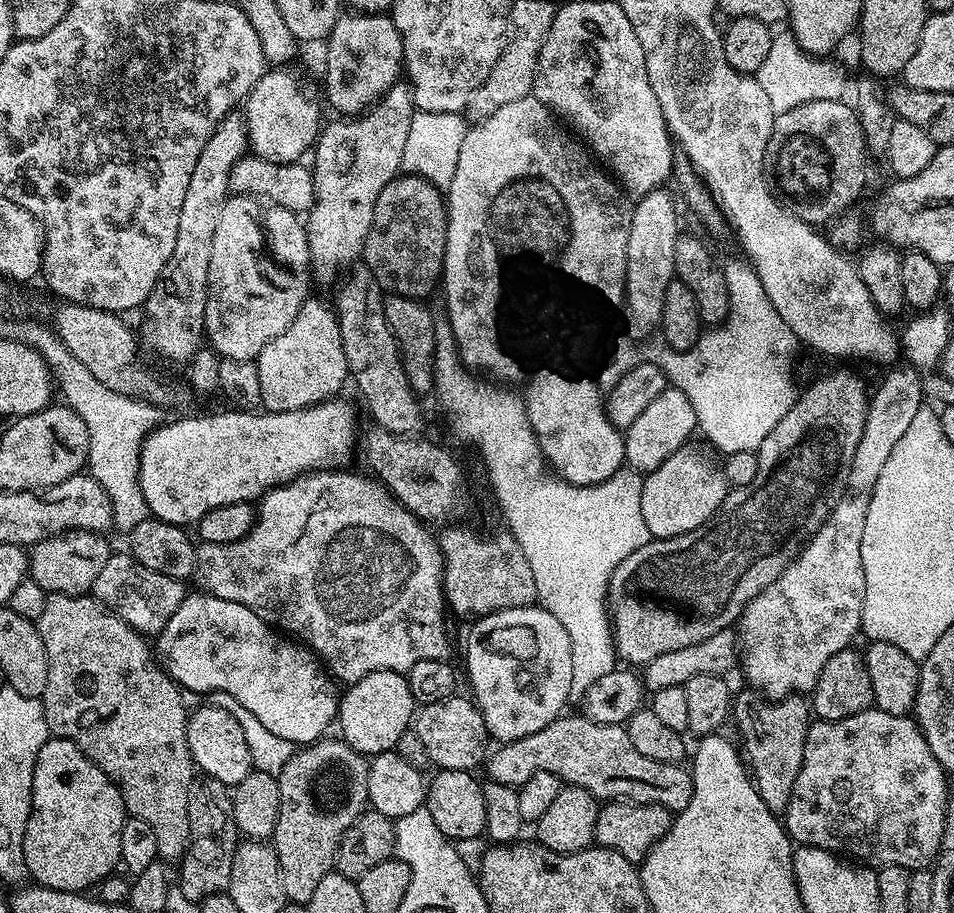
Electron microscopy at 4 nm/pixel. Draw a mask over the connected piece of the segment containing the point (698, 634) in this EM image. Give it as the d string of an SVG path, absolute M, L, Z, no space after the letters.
M832 372L829 376L814 381L805 392L803 389L797 395L796 403L790 406L790 410L784 415L782 422L778 422L778 426L774 426L774 430L770 430L770 434L766 434L762 446L756 452L758 474L754 478L754 482L750 482L750 486L745 488L731 489L724 497L723 505L716 513L714 522L703 524L698 526L698 530L674 538L649 539L646 546L634 550L634 554L627 556L616 567L608 583L607 602L612 621L612 642L616 645L617 657L625 665L649 664L651 660L658 658L658 654L670 654L670 650L683 650L686 646L698 646L698 642L706 642L706 638L714 638L714 634L731 629L744 613L745 606L758 594L762 594L762 590L766 590L766 586L770 586L770 582L774 582L774 578L778 578L778 574L782 574L782 570L786 570L786 566L790 566L790 562L799 556L804 545L823 526L828 515L834 510L834 506L845 494L850 466L854 462L854 450L858 450L858 442L862 438L862 430L866 426L869 399L870 388L867 388L852 372Z

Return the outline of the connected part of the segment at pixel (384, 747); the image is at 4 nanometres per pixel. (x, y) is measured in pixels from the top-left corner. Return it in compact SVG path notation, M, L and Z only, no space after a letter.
M394 670L371 672L366 674L366 678L343 689L338 709L339 735L355 752L361 752L366 758L391 752L398 738L402 738L402 734L413 727L417 711L418 705L414 694L410 694L405 673Z

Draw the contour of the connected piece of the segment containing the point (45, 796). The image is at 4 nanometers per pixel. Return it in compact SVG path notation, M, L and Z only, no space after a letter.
M49 738L46 746L38 750L38 762L34 762L32 809L24 835L24 857L29 877L35 883L54 890L83 893L95 889L101 881L117 871L125 819L124 800L115 782L85 752L78 750L74 742Z

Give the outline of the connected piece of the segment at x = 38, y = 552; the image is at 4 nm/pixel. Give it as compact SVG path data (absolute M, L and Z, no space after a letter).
M63 532L61 536L51 536L42 542L31 545L28 557L28 576L42 590L49 594L82 596L91 593L94 578L106 566L110 547L99 532Z

